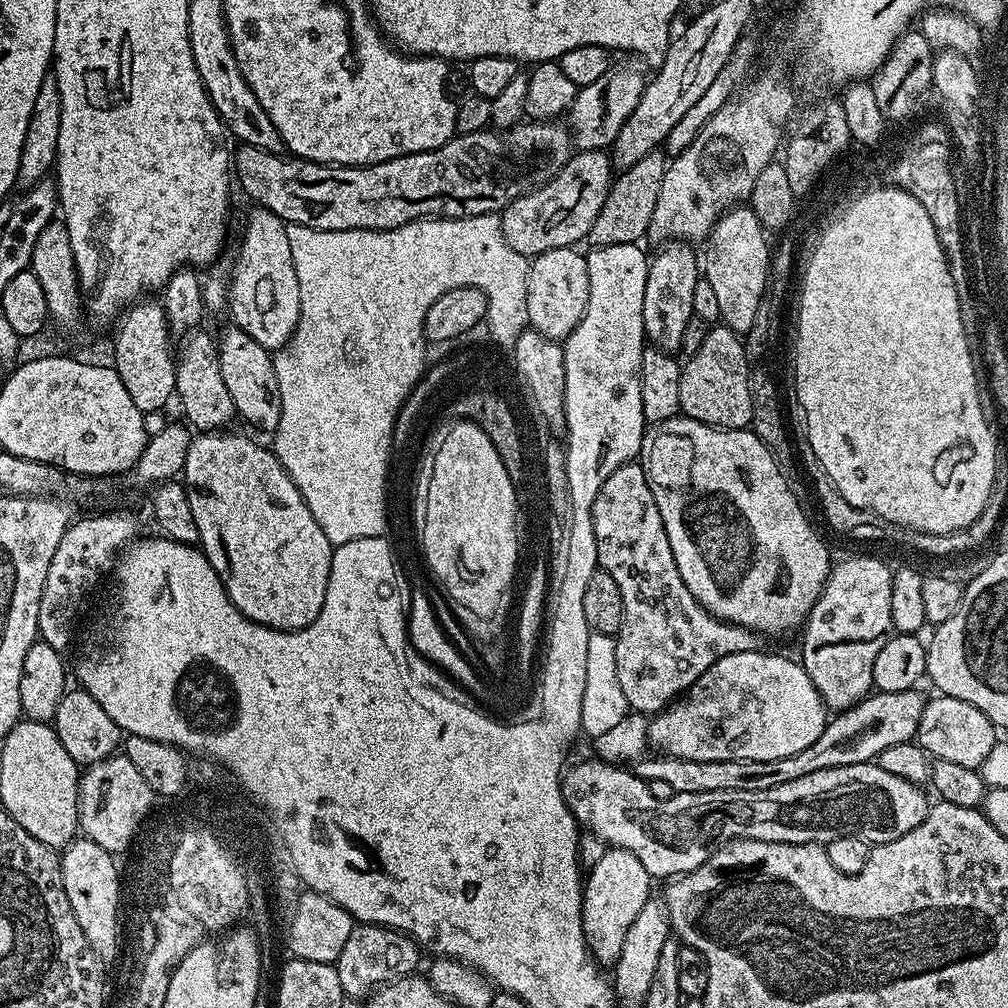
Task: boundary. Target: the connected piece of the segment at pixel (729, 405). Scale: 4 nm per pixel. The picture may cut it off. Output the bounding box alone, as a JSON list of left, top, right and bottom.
[678,322,752,428]

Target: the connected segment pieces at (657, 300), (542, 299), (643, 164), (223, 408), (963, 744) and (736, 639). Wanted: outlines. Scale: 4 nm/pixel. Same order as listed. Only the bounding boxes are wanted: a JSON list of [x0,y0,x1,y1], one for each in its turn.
[[642,241,702,353],[526,248,590,342],[586,150,668,248],[176,326,237,433],[914,694,998,769],[592,463,762,714]]

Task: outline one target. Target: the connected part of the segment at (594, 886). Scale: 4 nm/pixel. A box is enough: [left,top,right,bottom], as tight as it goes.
[582,847,653,966]

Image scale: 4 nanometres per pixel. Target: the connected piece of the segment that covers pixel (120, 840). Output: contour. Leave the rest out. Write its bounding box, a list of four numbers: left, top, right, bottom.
[78,754,154,854]

